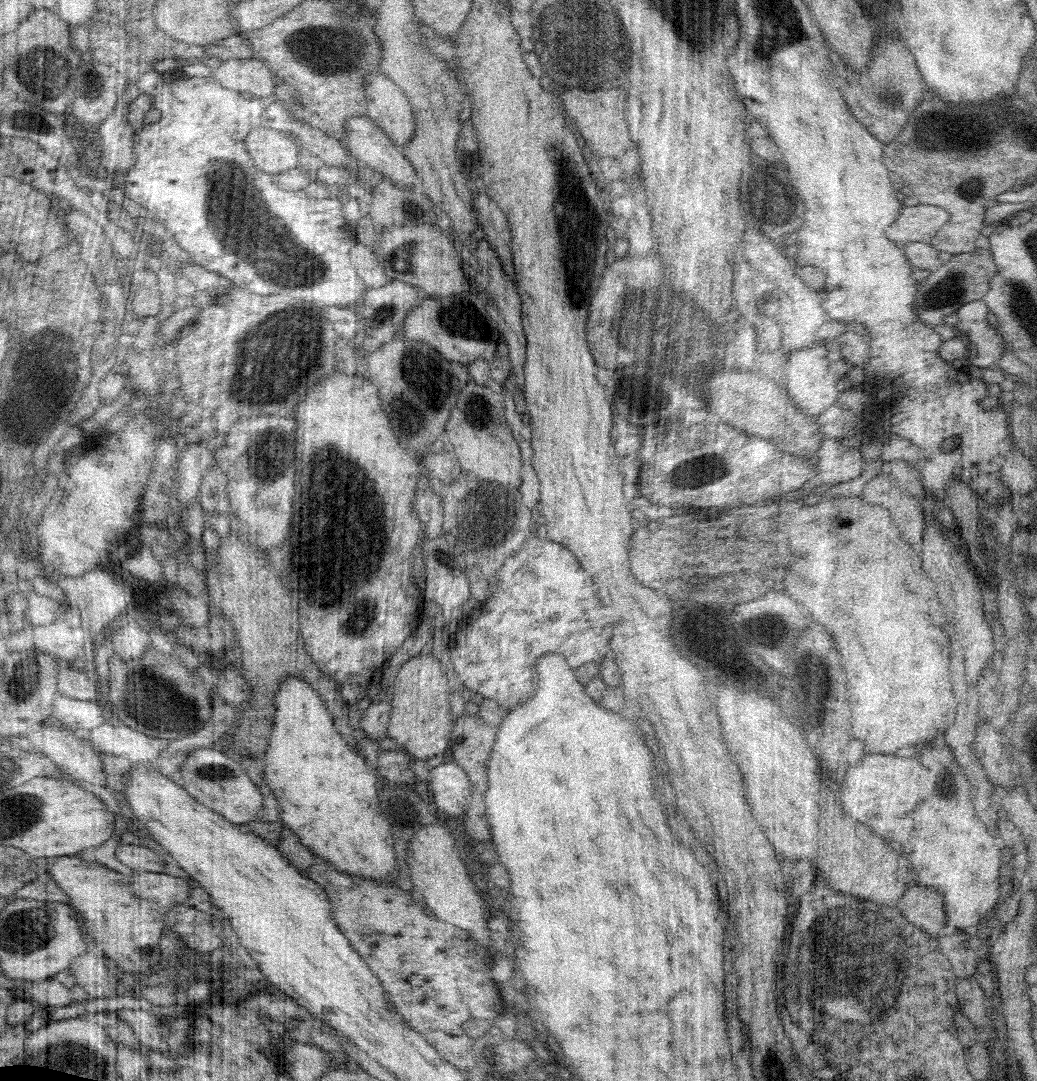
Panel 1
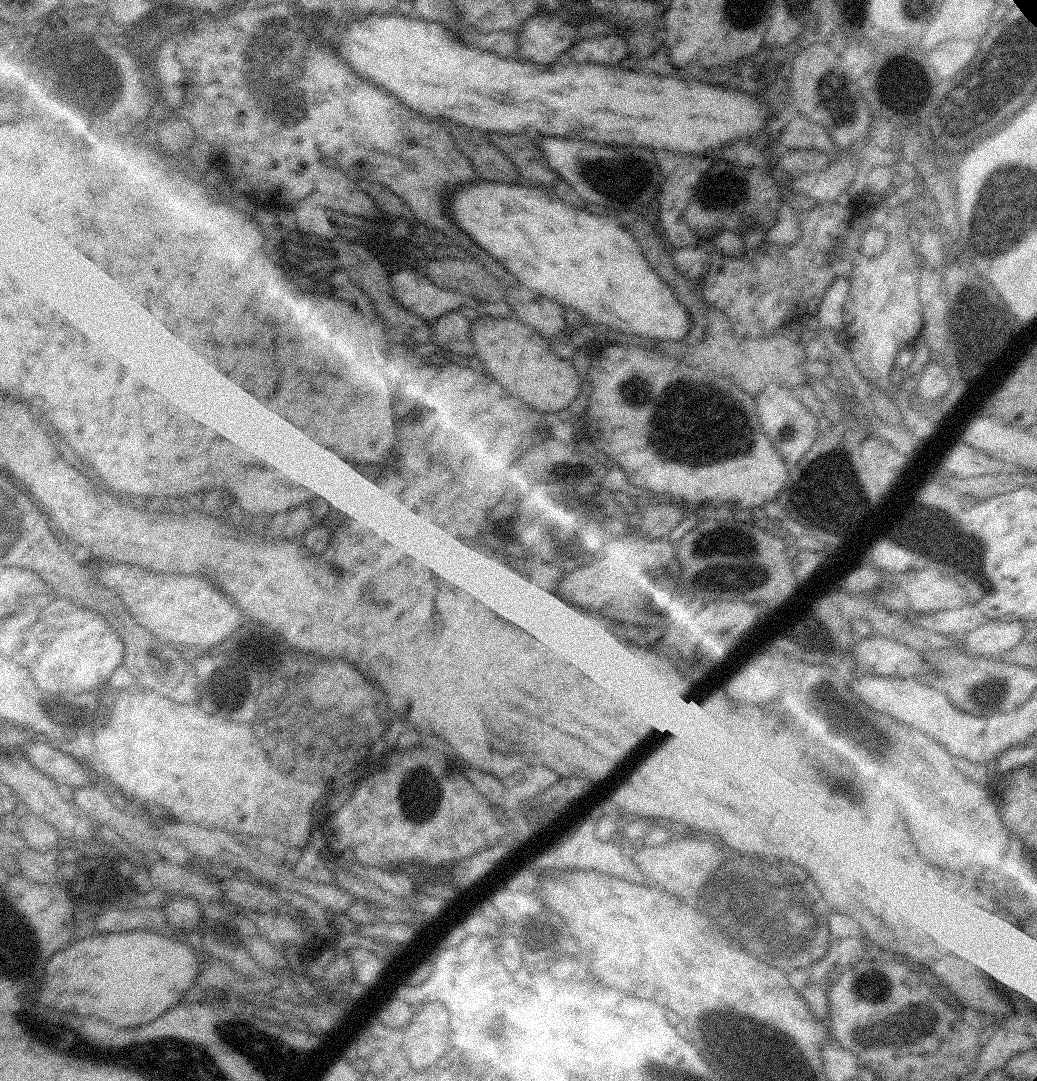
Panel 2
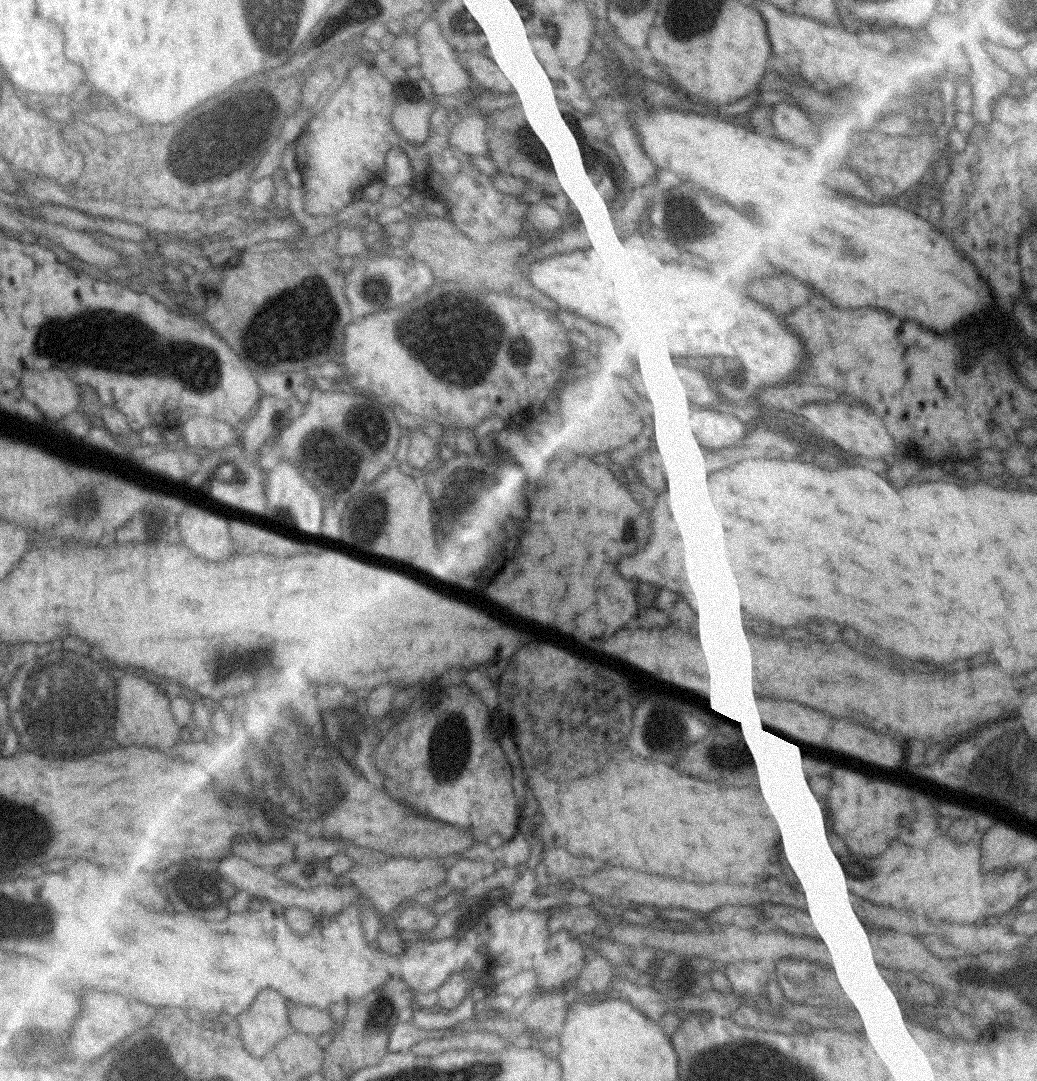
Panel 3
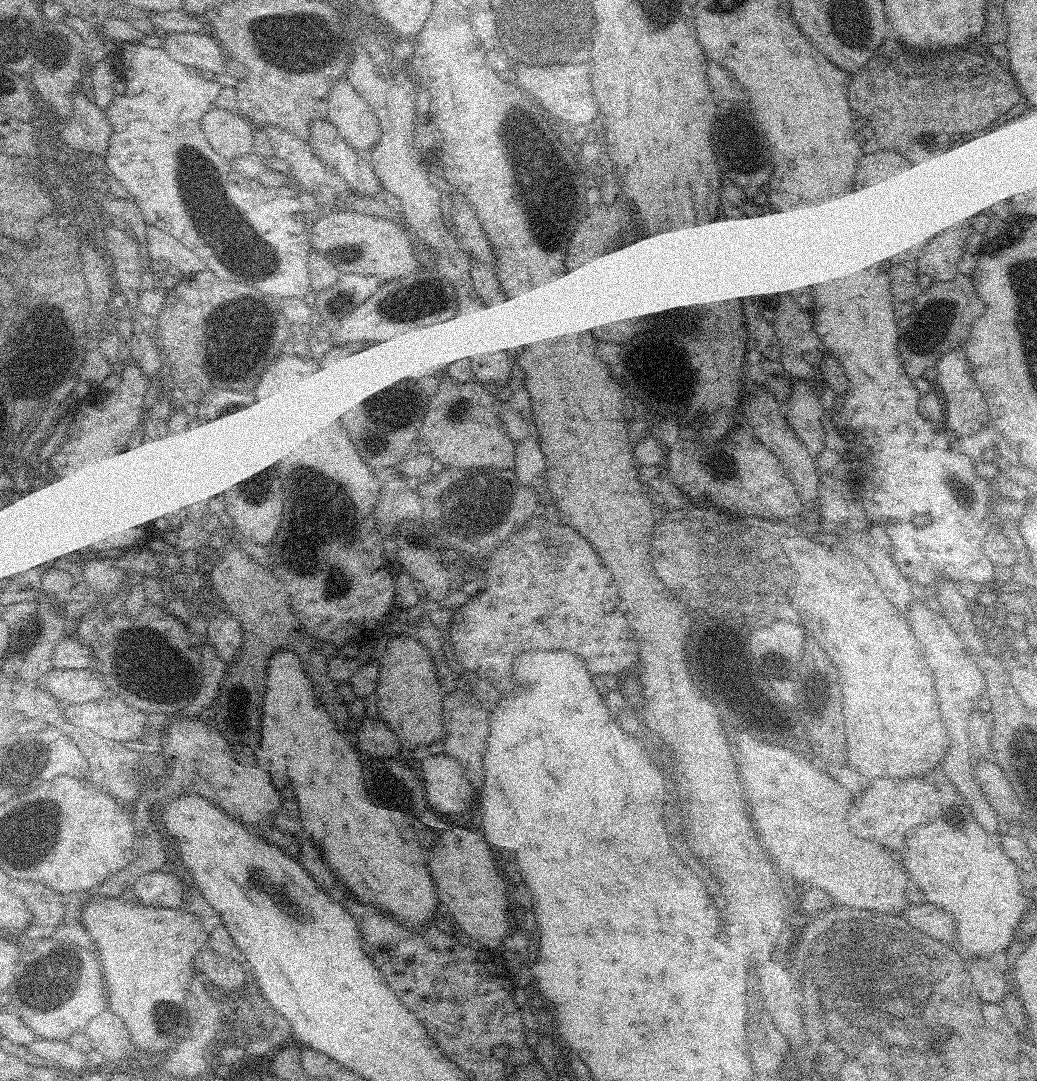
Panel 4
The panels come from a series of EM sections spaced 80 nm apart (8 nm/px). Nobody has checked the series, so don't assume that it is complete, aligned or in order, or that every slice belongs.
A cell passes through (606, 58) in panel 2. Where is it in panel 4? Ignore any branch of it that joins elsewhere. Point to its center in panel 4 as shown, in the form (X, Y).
(159, 889)

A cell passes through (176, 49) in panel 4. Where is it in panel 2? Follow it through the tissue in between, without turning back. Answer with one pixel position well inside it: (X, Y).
(991, 639)

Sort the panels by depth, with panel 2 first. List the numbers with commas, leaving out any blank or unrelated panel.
2, 3, 1, 4

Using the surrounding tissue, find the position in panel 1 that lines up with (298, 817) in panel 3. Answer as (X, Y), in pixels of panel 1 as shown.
(708, 322)

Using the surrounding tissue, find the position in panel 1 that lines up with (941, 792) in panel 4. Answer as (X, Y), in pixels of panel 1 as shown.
(939, 774)

